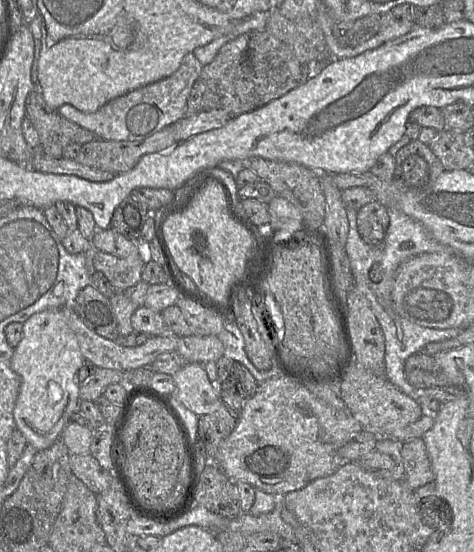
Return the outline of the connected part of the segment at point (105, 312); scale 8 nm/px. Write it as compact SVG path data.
M92 283L79 292L72 308L97 335L112 341L118 340L118 324L110 299L103 296Z

